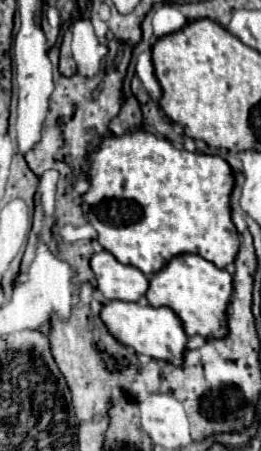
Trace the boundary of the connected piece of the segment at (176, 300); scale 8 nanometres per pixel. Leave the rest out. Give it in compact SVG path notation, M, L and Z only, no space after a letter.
M179 254L165 268L153 274L149 280L147 300L151 306L167 306L171 308L179 320L187 336L203 336L203 338L221 338L227 334L225 330L225 308L231 298L231 274L227 270L217 268L215 264L203 260L197 254Z

